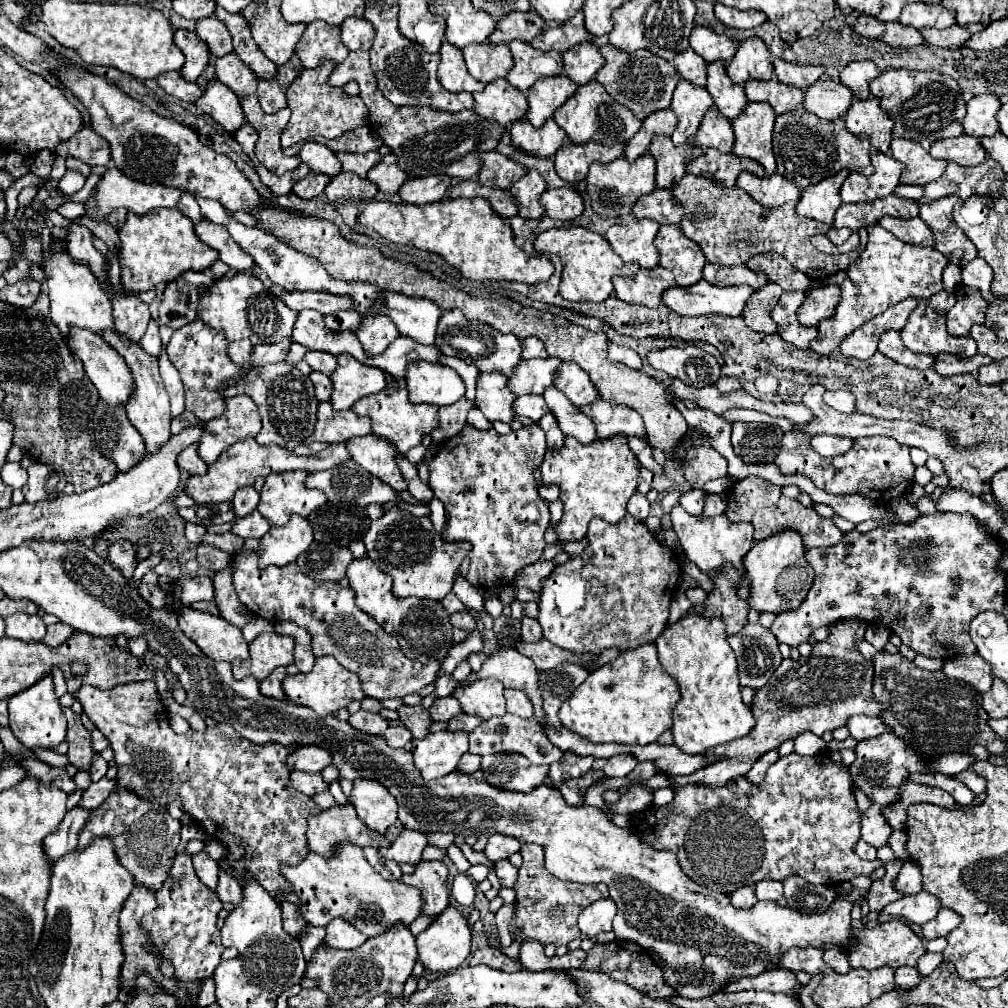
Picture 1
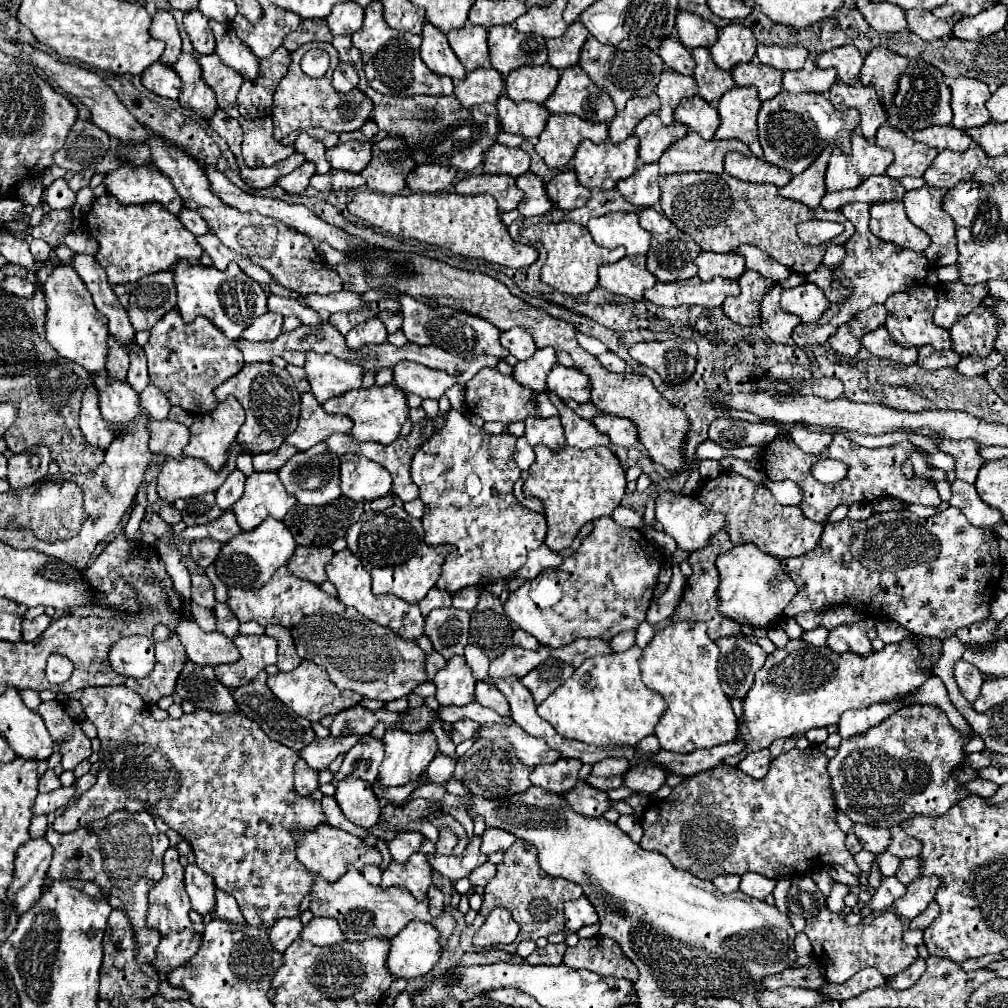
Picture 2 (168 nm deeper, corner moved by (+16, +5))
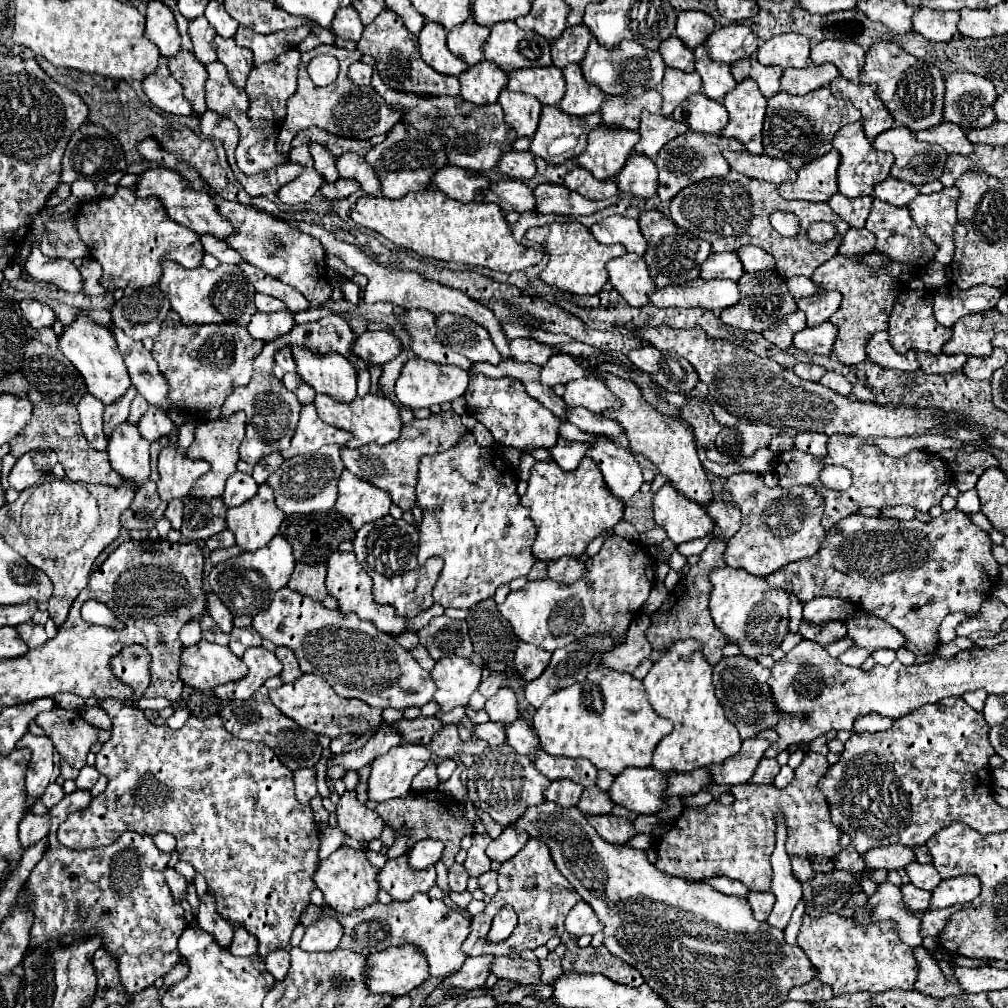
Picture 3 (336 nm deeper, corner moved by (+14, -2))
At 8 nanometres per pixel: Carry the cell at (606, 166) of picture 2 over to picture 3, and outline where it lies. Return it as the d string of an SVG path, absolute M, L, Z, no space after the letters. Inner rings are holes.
M600 124L590 132L588 146L576 160L582 168L592 172L596 178L600 180L612 178L622 170L638 138L640 134L634 130L610 128Z

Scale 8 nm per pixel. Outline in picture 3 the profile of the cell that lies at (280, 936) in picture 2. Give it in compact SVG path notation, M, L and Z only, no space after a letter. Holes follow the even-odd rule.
M274 950L274 952L270 952L270 954L264 958L266 970L274 976L276 982L282 980L282 978L286 978L288 962L290 962L290 954L288 954L286 950Z

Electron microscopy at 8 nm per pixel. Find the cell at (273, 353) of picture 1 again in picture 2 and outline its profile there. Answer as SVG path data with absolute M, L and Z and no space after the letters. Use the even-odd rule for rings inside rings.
M268 311L266 315L254 319L242 337L248 341L254 341L254 343L272 341L272 339L276 339L276 335L280 335L280 331L282 331L282 317Z

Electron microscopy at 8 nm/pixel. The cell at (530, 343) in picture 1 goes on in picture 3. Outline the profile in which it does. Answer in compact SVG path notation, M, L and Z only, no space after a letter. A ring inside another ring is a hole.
M516 338L510 342L510 352L512 352L512 358L518 362L532 362L542 366L556 352L556 348L548 344L540 344L530 338Z

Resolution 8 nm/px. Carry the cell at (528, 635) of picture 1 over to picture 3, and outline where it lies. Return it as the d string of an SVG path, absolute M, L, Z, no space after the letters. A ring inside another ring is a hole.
M520 642L516 656L514 656L514 668L524 682L532 682L546 670L550 658L552 658L550 652L538 648L534 644Z

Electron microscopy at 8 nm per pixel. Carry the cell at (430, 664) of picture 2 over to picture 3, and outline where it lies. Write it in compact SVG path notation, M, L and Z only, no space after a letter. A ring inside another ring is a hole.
M420 644L414 646L414 648L410 648L410 654L412 654L414 660L416 660L424 670L428 670L428 672L430 672L430 670L434 668L434 664L436 664L436 662L430 658L430 654L428 654Z

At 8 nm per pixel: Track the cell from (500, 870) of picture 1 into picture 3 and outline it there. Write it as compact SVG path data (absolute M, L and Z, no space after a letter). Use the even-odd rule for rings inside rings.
M492 870L486 872L486 874L482 874L482 876L478 878L478 882L480 882L480 890L482 890L486 896L494 896L494 894L496 894L496 890L498 890L496 878L498 878L498 874L492 872Z

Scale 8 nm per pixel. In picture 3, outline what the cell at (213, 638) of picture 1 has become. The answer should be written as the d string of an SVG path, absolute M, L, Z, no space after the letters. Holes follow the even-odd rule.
M202 640L182 650L180 678L194 690L210 692L224 682L242 680L246 674L246 664L226 646Z

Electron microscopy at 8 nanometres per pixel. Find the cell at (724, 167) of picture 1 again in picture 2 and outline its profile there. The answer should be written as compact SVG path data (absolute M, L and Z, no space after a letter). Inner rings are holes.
M688 133L680 141L668 147L660 157L660 175L668 173L686 173L686 171L706 171L706 173L722 173L724 157L730 151L738 151L750 155L750 149L738 139L712 139L704 141L698 133Z

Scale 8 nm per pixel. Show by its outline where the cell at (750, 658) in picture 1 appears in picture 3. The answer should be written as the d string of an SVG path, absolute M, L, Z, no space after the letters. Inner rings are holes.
M746 656L722 658L712 670L716 698L720 700L726 712L726 718L738 728L742 740L758 736L762 730L772 730L782 718L790 718L790 714L778 714L778 708L770 698L768 676L770 676L770 670L762 668L758 660L750 660Z

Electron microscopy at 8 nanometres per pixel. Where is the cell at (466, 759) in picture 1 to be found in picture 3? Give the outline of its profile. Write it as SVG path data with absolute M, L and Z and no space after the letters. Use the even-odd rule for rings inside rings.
M440 760L438 762L438 778L440 778L440 782L446 782L450 776L452 776L452 772L456 770L456 760Z

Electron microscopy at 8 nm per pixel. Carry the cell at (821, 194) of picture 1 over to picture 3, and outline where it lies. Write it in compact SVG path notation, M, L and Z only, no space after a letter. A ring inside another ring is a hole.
M830 150L822 158L802 166L798 170L796 182L786 182L778 186L778 192L786 200L810 200L810 202L828 202L828 198L838 192L836 172L840 156L836 150Z

